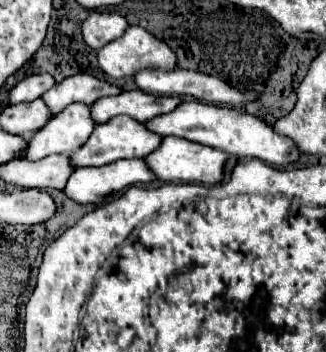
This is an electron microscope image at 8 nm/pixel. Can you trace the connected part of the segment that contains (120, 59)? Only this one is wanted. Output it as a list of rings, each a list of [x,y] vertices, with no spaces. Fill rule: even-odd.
[[[129,26],[121,38],[105,44],[99,52],[97,52],[97,58],[99,58],[99,66],[103,68],[103,72],[111,78],[125,78],[125,76],[133,76],[137,70],[141,68],[173,68],[175,66],[175,54],[173,50],[157,40],[153,34],[149,34],[145,28],[141,26]]]

